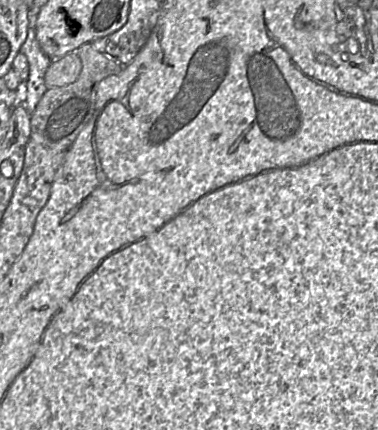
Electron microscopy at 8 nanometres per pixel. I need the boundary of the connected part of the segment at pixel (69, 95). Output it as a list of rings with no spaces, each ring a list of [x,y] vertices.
[[[91,43],[80,46],[74,52],[82,63],[82,69],[76,81],[62,87],[47,89],[30,117],[30,139],[43,146],[63,151],[70,148],[91,119],[99,82],[119,73],[123,68],[119,62],[95,50]]]

